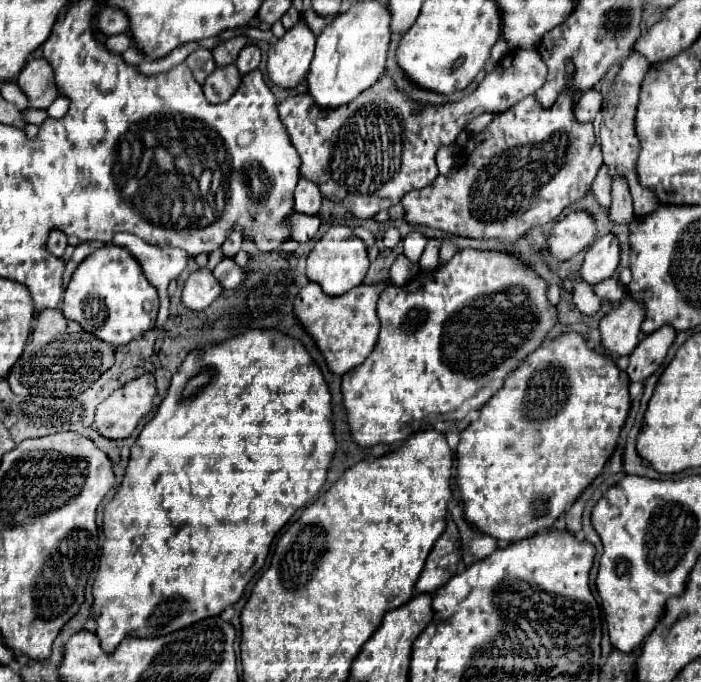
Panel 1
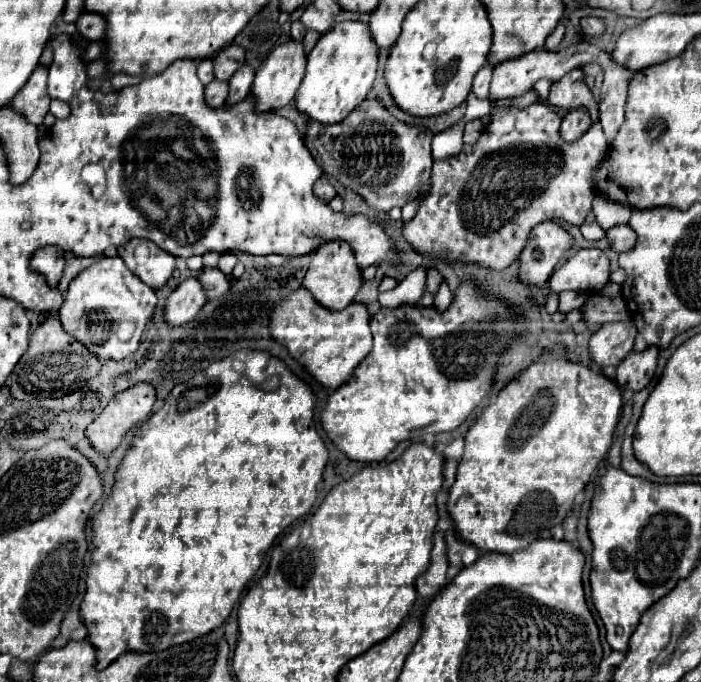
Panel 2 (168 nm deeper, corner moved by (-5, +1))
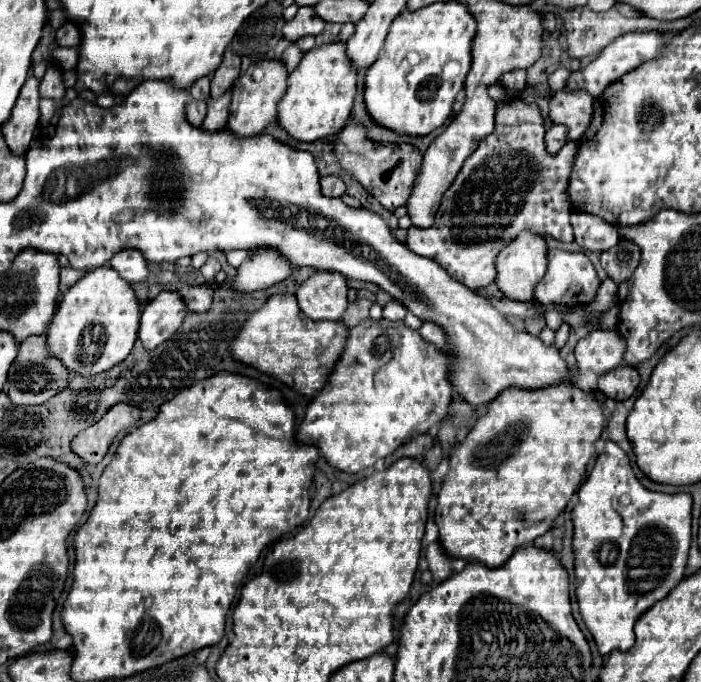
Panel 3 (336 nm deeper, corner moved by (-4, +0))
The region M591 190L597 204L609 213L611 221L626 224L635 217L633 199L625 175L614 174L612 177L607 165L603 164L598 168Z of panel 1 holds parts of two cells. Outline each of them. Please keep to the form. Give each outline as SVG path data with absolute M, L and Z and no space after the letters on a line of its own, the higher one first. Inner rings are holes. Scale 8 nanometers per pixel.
M603 164L598 168L596 178L591 184L591 190L594 193L593 197L597 204L605 210L609 210L609 207L611 207L611 178L607 165Z
M614 174L611 181L611 207L607 213L609 213L611 221L615 221L617 224L626 224L635 217L628 180L623 174Z

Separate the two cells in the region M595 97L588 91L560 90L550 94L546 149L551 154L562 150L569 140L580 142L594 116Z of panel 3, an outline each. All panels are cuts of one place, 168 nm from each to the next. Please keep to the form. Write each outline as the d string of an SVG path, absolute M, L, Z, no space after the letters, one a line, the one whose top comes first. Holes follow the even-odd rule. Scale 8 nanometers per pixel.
M582 89L550 94L549 123L566 125L567 140L580 142L592 122L594 103L595 97Z
M548 123L545 136L547 151L551 154L561 151L563 145L568 142L567 134L568 127L566 127L566 125Z

